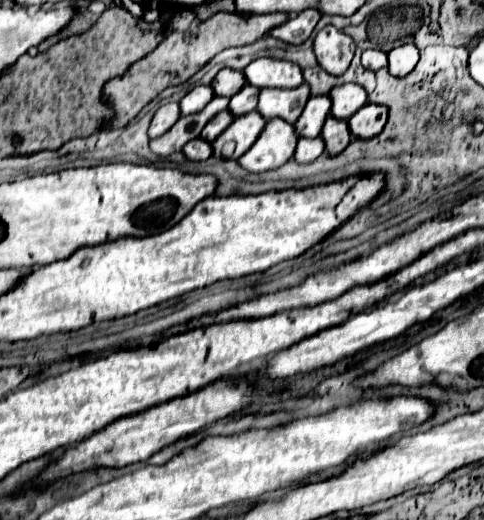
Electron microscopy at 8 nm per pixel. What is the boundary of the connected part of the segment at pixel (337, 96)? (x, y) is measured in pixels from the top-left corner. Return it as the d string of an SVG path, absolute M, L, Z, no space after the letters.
M346 83L340 87L330 89L330 99L332 99L332 117L348 121L360 107L366 105L366 91L360 85Z

